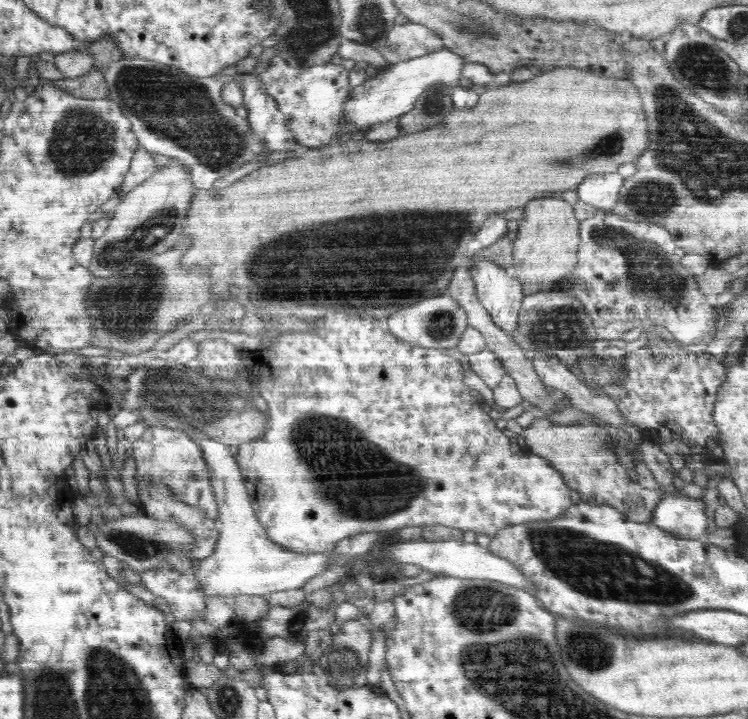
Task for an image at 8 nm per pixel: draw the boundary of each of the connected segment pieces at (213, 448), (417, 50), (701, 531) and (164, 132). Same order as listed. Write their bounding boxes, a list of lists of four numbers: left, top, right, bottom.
[[186,429,332,598],[379,22,445,65],[652,492,708,539],[104,58,265,188]]

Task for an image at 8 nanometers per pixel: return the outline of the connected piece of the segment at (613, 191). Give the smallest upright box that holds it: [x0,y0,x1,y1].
[577,171,624,211]

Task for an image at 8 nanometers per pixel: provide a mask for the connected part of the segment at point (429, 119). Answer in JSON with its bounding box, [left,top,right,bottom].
[397,84,455,134]

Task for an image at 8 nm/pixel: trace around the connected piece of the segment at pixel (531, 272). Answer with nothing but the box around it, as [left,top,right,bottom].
[512,195,579,296]

